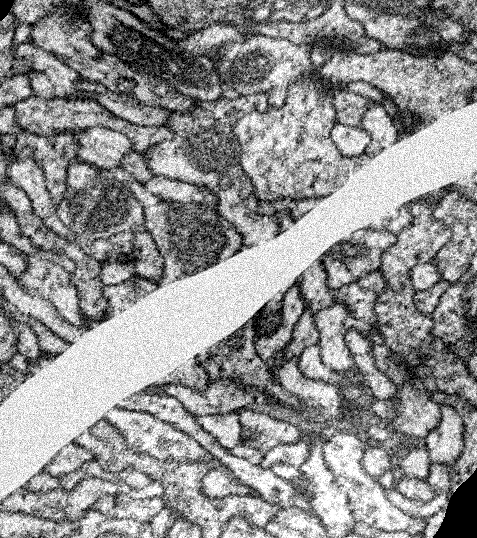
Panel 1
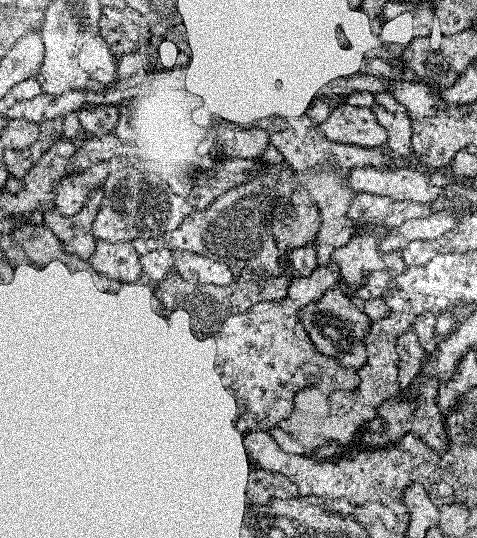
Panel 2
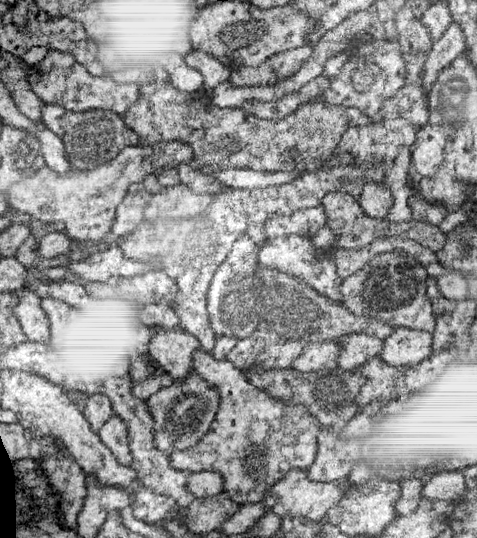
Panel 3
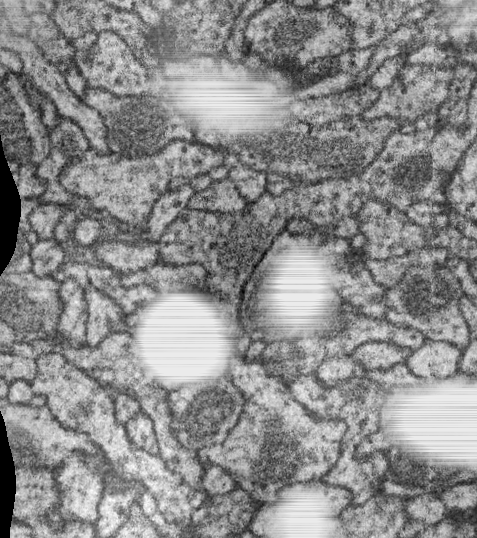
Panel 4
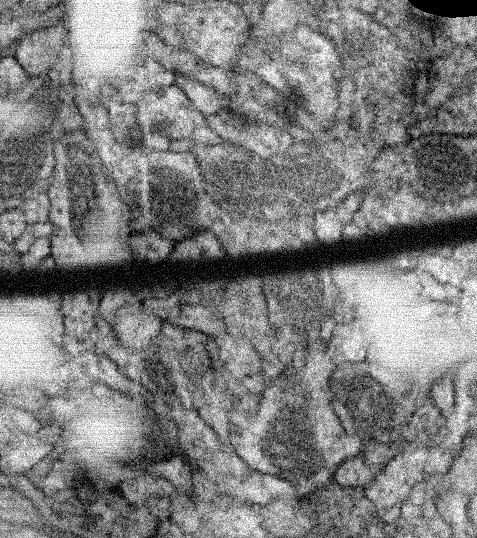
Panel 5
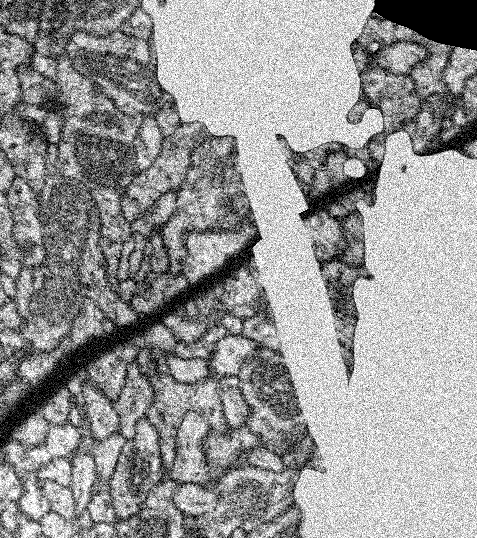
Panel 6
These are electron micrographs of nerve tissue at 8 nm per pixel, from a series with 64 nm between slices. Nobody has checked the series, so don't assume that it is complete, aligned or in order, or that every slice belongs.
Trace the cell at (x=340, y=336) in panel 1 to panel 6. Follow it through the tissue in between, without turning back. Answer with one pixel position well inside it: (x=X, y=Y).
(x=231, y=352)

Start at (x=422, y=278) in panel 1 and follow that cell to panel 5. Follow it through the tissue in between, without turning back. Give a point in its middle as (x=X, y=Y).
(x=427, y=421)

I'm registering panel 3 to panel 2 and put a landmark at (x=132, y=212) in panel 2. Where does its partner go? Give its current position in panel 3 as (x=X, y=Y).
(x=395, y=293)

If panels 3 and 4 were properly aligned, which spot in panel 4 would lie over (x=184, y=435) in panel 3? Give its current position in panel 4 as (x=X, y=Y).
(x=210, y=428)

